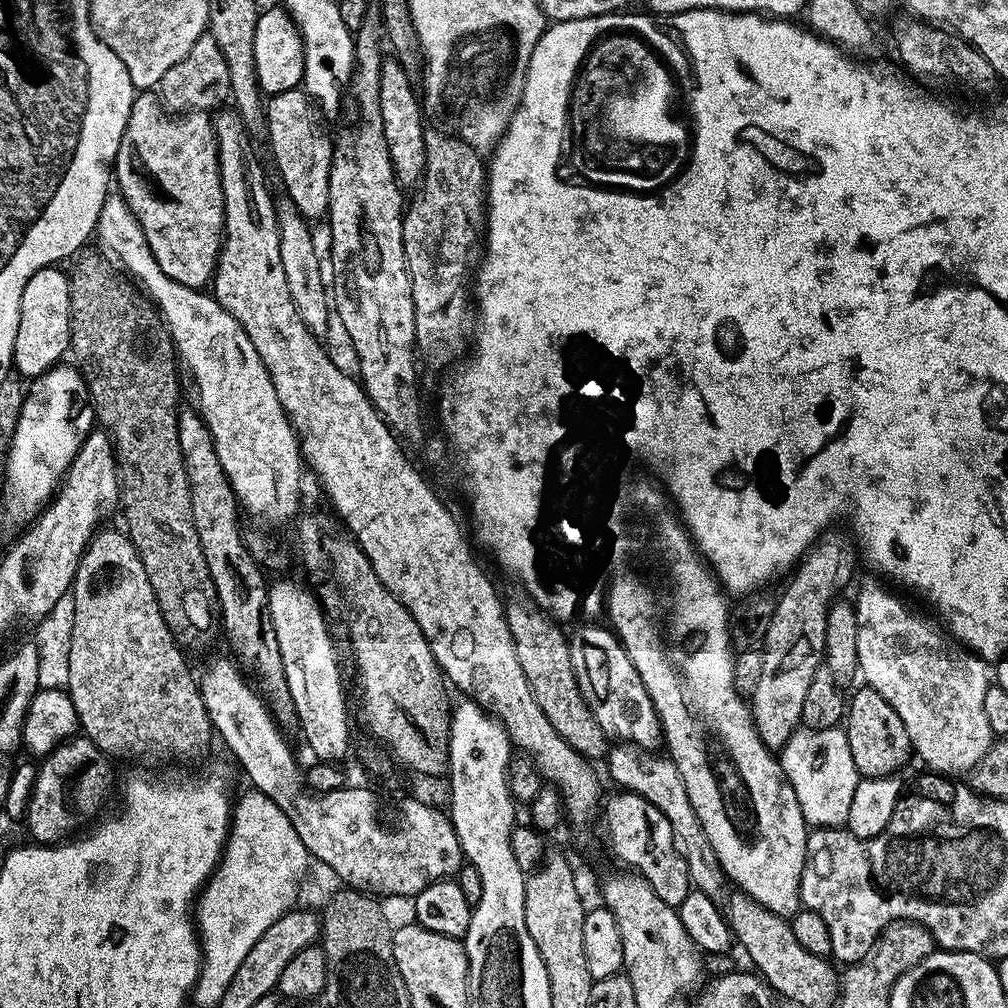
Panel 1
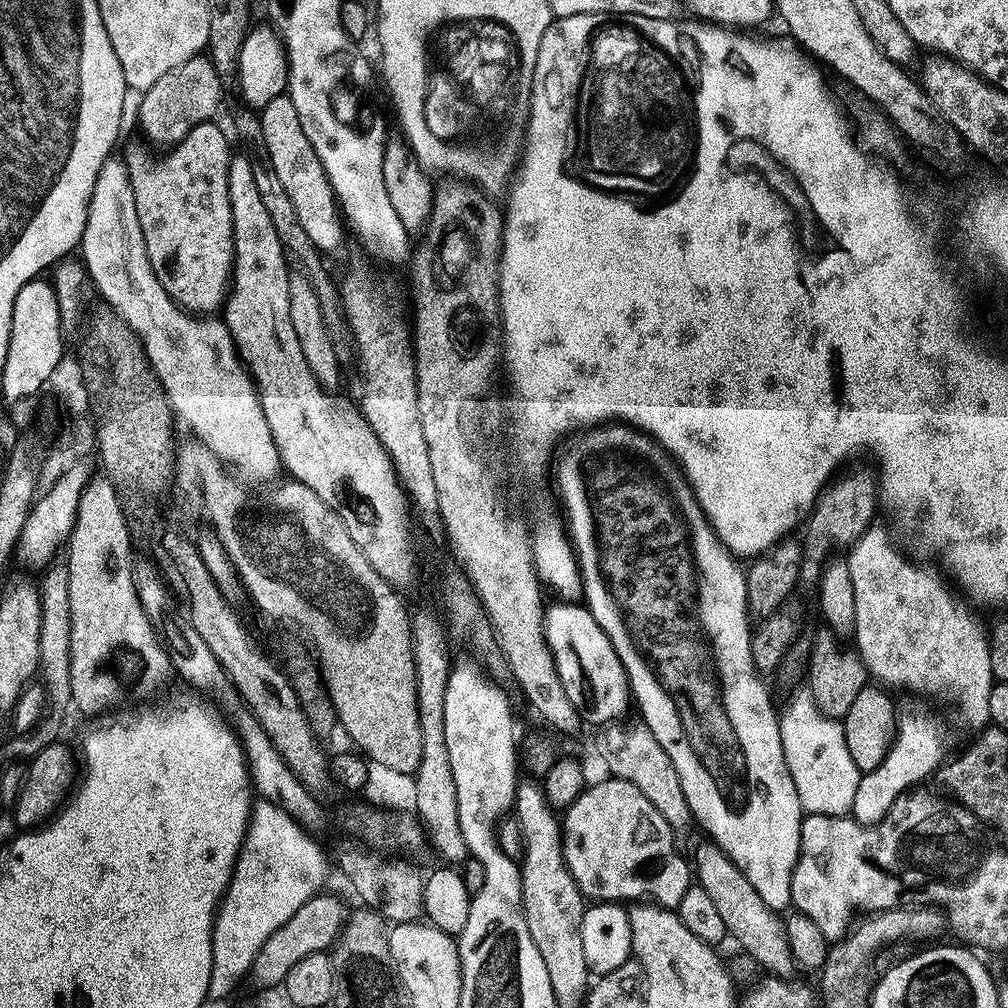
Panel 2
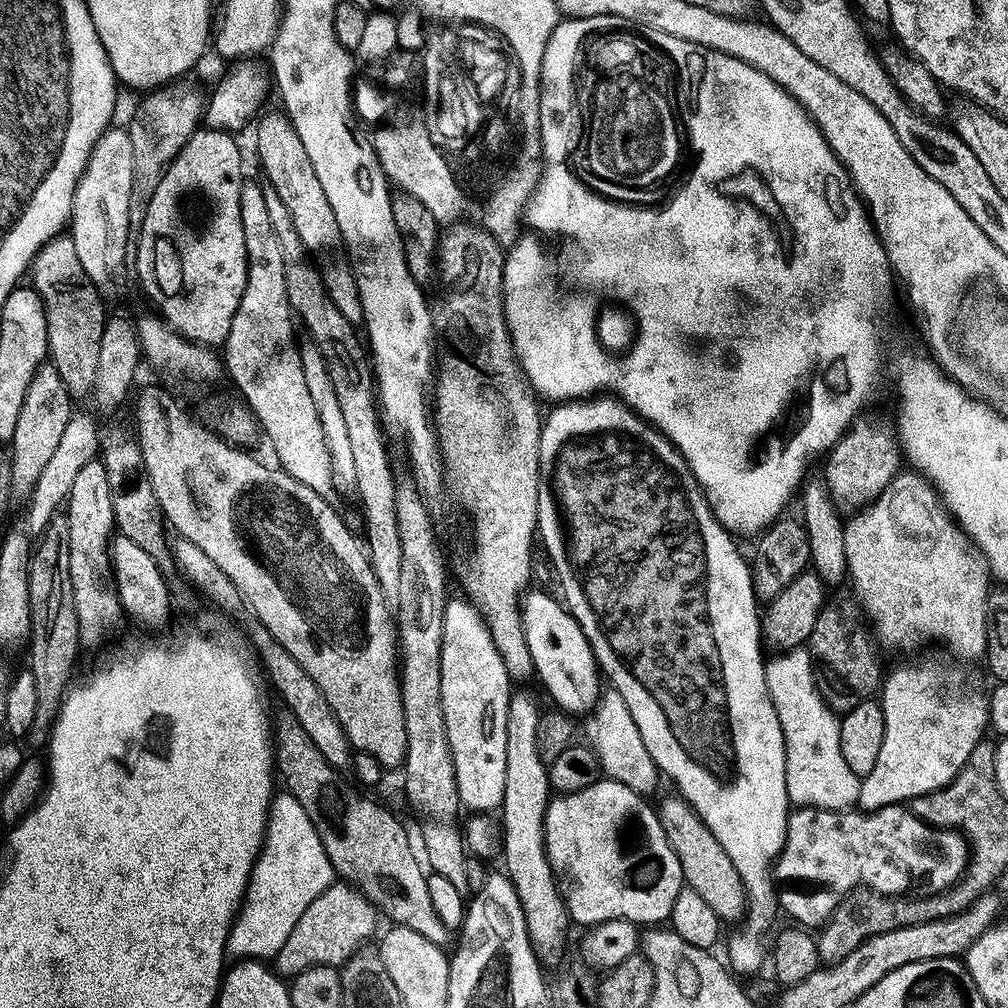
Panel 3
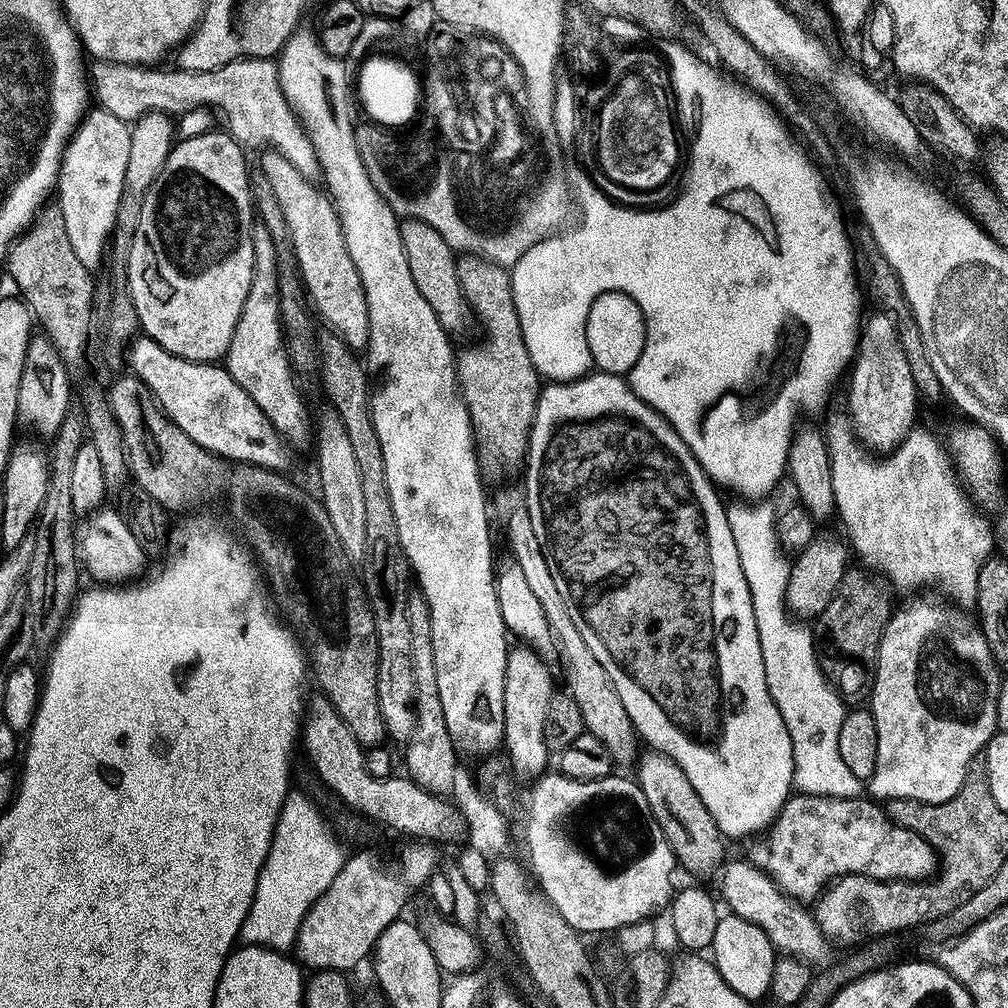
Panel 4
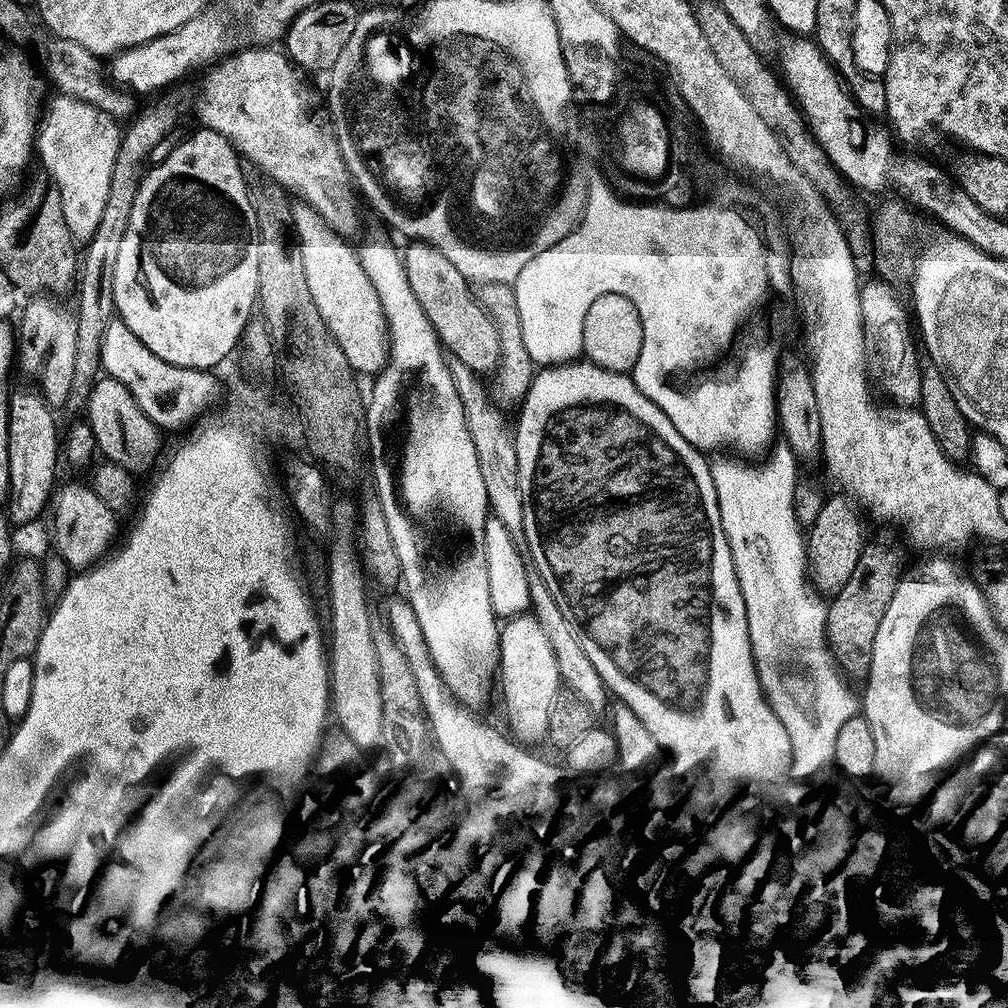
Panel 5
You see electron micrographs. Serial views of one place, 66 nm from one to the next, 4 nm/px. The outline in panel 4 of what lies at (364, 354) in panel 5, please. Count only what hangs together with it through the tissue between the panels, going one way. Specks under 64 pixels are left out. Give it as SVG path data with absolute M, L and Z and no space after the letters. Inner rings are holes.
M271 150L263 154L265 156L260 160L260 168L264 171L262 180L270 186L270 190L274 190L274 198L278 198L278 206L282 206L290 234L290 252L293 252L295 267L315 315L319 319L321 316L329 324L327 327L351 349L367 349L366 294L354 266L354 258L350 258L346 250L344 231L335 208L321 189L316 189L316 184L304 177L285 157Z

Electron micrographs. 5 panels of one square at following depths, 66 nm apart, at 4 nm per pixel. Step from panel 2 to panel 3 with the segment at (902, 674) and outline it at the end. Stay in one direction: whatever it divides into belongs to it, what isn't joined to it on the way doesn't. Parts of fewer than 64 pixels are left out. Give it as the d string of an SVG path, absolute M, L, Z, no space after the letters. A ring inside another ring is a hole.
M901 470L882 490L879 498L873 500L863 511L853 516L856 517L852 521L849 519L844 525L844 545L846 546L848 576L850 577L850 584L852 580L853 586L856 587L857 594L855 593L855 595L858 597L867 619L874 625L875 639L883 647L885 644L888 648L912 648L915 644L926 643L927 640L937 640L938 643L945 644L952 651L949 653L953 657L963 658L968 662L974 662L972 660L976 659L979 661L986 650L986 634L988 633L988 593L990 591L990 585L988 585L988 580L990 581L988 559L981 554L979 548L972 543L972 539L952 519L952 515L944 507L944 502L940 499L940 494L932 483L915 470Z

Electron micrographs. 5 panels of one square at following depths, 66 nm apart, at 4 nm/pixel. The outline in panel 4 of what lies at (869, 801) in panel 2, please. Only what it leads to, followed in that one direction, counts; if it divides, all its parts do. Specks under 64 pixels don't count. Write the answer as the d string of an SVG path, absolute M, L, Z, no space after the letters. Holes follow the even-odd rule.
M920 594L913 604L905 608L897 607L892 615L888 617L888 624L884 627L884 633L880 639L880 649L876 659L876 677L872 683L872 694L870 697L870 711L874 718L874 726L878 730L878 762L874 766L874 774L866 782L866 788L873 792L871 795L877 801L887 802L906 798L907 800L921 800L927 804L941 804L950 798L954 798L964 787L969 779L968 767L972 764L972 756L985 751L988 741L996 735L996 715L998 714L998 690L1002 679L1002 669L997 662L990 646L984 637L984 631L980 629L975 619L968 617L969 613L951 603L939 604L932 596Z

